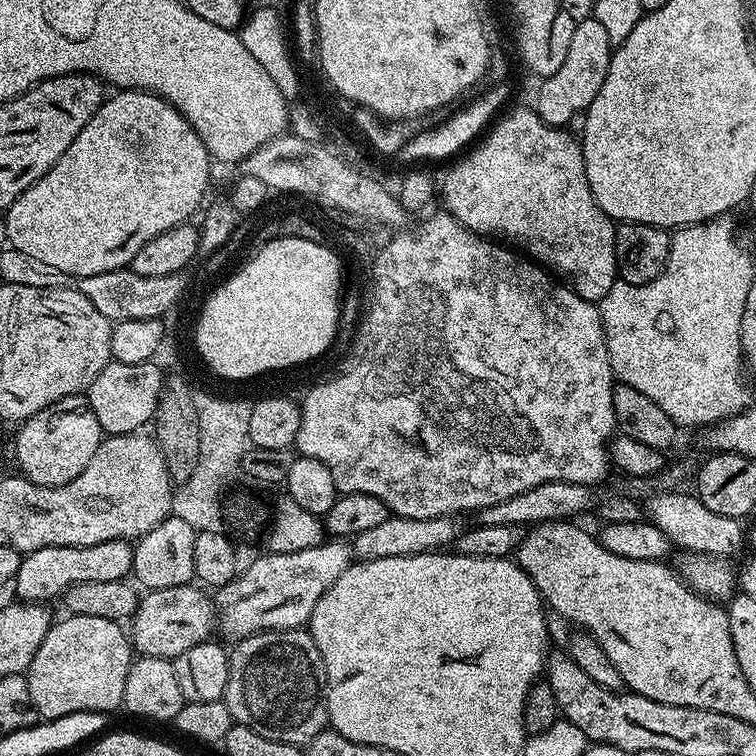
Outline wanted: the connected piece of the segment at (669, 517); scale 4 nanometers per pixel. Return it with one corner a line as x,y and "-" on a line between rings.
668,490
660,494
664,496
650,497
646,501
650,523
658,526
658,530
662,530
673,545
681,547
684,552
709,552
712,556
732,558
744,540
744,532
740,529
741,521
714,514
714,510
706,510
706,506
702,506
699,496
683,496
682,493
680,490

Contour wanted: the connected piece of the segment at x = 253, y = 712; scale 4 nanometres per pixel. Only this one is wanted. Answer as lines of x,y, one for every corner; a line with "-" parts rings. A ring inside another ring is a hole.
284,628
281,632
255,632
252,636
246,636
239,641
231,649
228,661
230,662
230,678
226,682
226,690
224,691
224,704
230,710
233,721
242,726
246,726
250,730
254,730
254,734
262,734
262,738
270,738
274,742
282,742
283,744
295,744
297,746
307,745
309,740
315,738
318,733
325,731
328,724
328,705
326,703
326,681
324,679
324,663
318,654
318,648
314,646
314,638
312,633
304,628

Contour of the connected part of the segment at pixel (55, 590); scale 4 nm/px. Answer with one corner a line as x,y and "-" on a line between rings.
111,540
89,548
50,546
44,550
27,553
20,561
20,569
14,581
14,589
21,601
48,602
51,596
63,597
74,584
83,580
114,582
125,579
132,571
133,545
126,540

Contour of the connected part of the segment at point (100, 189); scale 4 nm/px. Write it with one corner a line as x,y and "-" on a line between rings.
120,90
112,95
82,126
82,134
70,142
66,154
12,203
2,220
11,247
58,270
66,278
129,267
134,254
150,238
191,221
208,188
210,157
206,146
169,100
139,90

